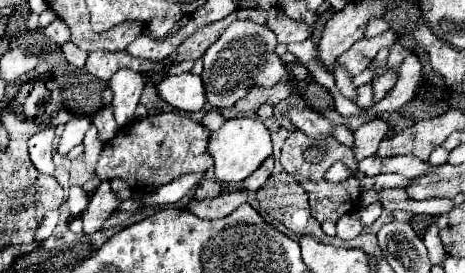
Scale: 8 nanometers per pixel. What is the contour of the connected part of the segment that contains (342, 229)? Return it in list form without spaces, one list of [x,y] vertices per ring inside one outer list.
[[[351,211],[347,215],[343,215],[339,221],[337,221],[337,237],[347,241],[347,239],[355,239],[357,235],[361,235],[363,231],[363,225],[359,221],[359,213],[357,211]]]

